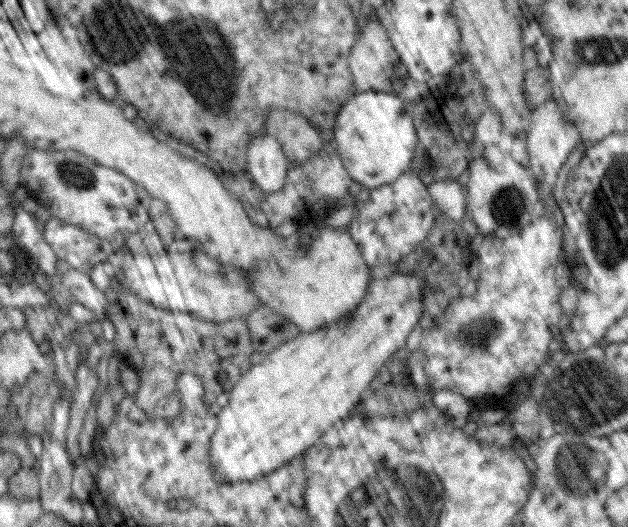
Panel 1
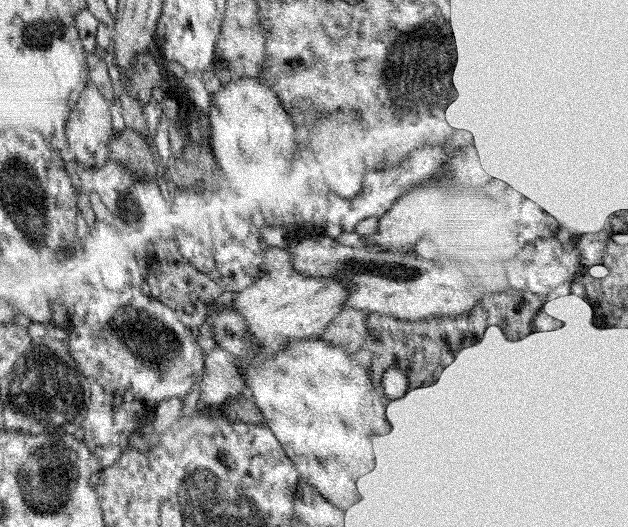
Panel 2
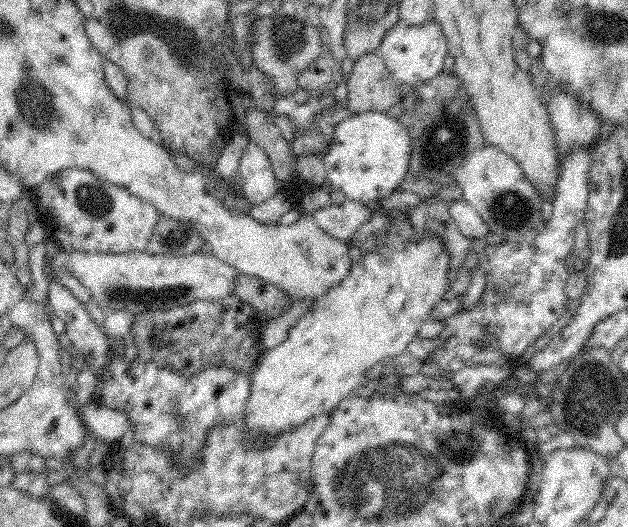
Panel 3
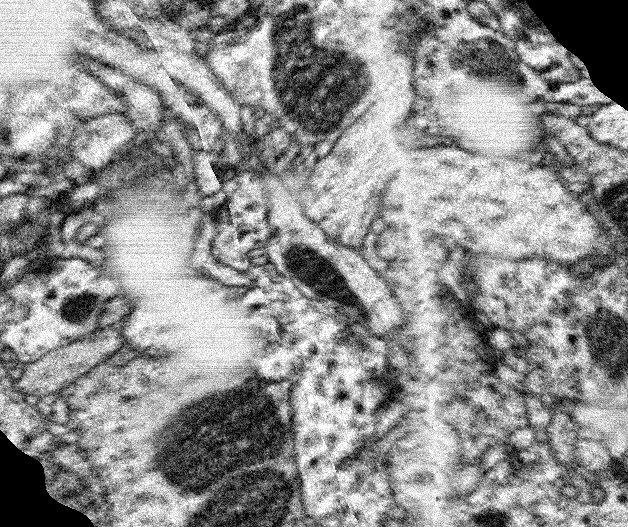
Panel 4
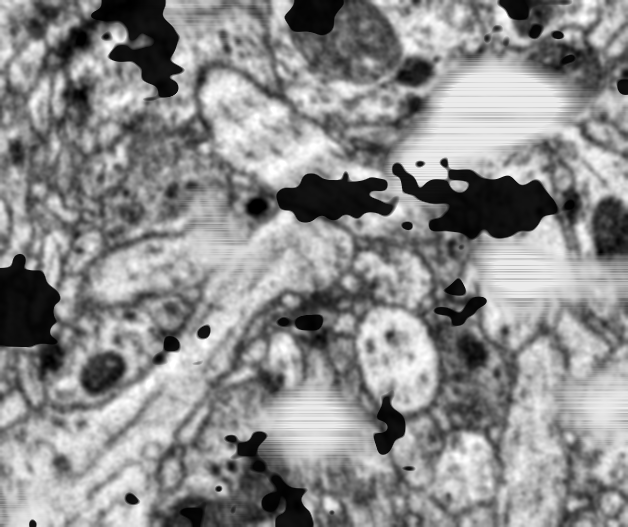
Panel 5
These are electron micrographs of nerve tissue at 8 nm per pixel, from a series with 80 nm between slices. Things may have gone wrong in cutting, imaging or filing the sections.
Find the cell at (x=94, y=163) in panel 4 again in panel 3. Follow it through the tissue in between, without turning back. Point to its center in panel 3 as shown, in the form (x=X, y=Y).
(x=574, y=126)

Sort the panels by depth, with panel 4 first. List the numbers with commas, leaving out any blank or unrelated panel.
4, 2, 1, 5, 3

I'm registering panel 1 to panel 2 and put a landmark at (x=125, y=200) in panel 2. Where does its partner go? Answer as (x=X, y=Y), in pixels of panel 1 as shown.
(x=512, y=201)

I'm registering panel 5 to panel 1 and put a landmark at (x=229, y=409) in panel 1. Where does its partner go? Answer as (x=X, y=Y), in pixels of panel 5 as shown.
(x=204, y=128)

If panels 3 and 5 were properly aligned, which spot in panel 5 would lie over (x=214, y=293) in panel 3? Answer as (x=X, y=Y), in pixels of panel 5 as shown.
(x=193, y=238)

